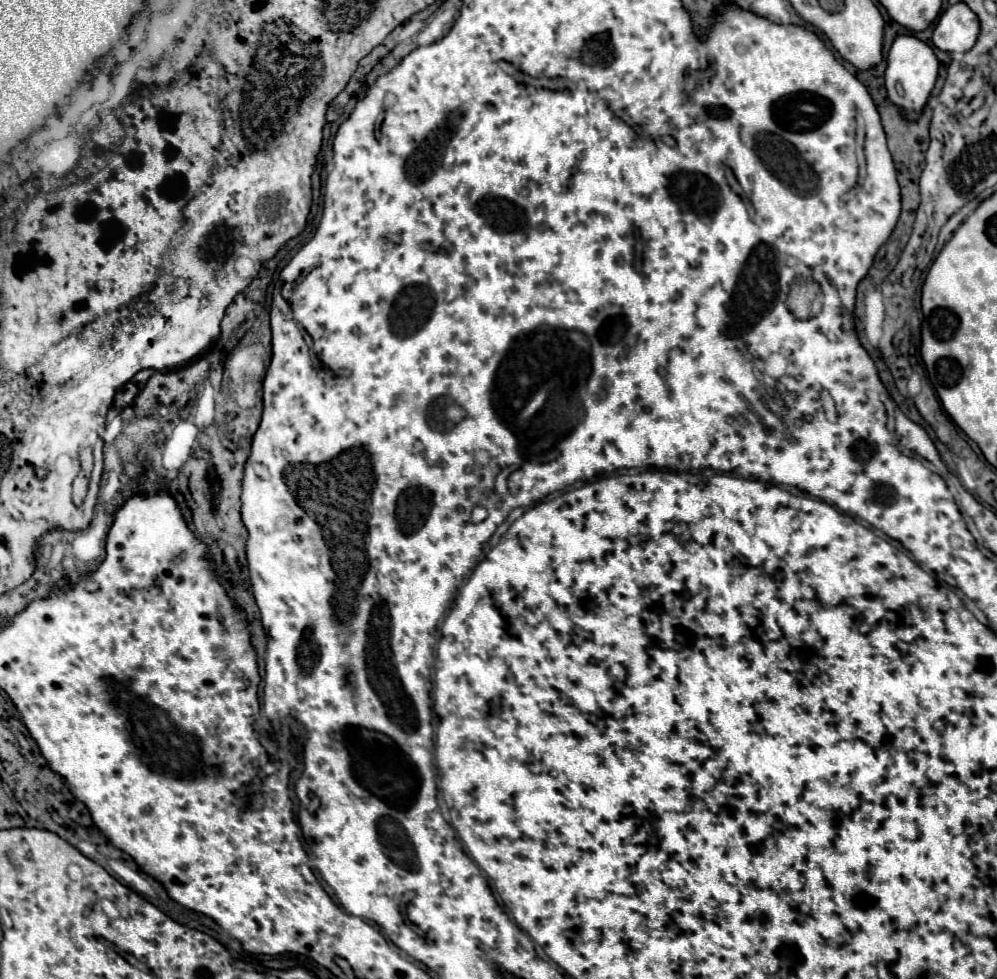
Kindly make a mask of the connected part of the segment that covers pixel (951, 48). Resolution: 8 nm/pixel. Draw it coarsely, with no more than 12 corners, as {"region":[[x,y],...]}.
{"region":[[963,2],[949,6],[933,44],[967,52],[977,42],[979,18]]}

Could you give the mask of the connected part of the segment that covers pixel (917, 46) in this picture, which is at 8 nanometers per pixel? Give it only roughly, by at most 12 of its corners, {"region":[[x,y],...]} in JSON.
{"region":[[911,34],[895,36],[885,88],[915,120],[935,86],[939,60]]}

